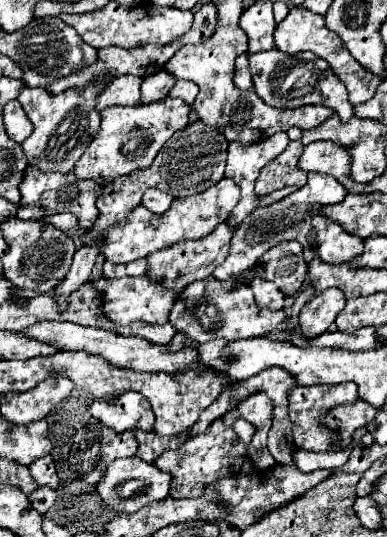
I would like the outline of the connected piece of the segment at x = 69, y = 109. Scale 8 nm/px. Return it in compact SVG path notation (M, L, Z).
M96 84L84 90L66 90L64 94L50 94L46 88L28 88L18 96L18 102L22 104L28 120L34 124L34 132L22 142L22 150L28 158L28 162L38 168L40 172L60 172L70 174L74 162L84 154L86 146L94 138L100 126L100 114L94 110L96 94L104 84Z

